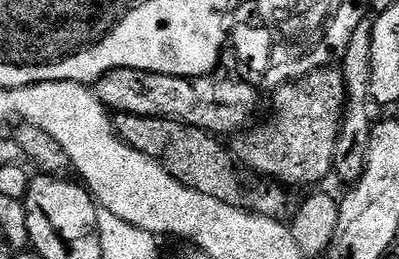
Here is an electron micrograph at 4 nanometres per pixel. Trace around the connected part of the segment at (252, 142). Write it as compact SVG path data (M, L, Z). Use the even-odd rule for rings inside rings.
M336 66L319 68L317 72L311 72L308 76L300 76L294 82L292 80L285 83L281 88L275 89L271 96L272 117L265 124L257 123L239 133L231 141L233 142L230 144L231 151L249 173L285 185L289 189L304 188L307 184L323 185L320 183L327 176L331 177L334 172L334 146L338 146L338 134L344 121L344 109L349 101L344 73Z

